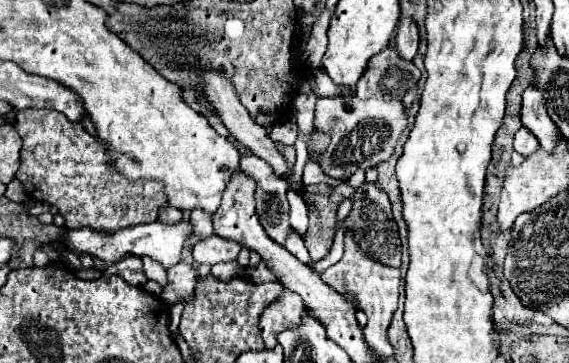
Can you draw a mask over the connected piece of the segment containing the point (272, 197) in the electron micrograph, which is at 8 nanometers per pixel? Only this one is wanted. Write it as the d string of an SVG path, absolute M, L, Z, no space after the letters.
M242 156L240 168L258 182L256 188L256 212L260 216L260 224L264 226L266 234L280 246L284 246L292 226L288 220L288 184L274 176L268 164L258 156Z

